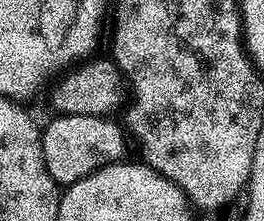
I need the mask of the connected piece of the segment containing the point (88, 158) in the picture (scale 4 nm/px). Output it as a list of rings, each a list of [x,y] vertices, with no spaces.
[[[58,114],[47,126],[41,127],[44,164],[59,187],[71,186],[76,180],[127,157],[127,131],[119,123],[118,127],[114,121],[113,117],[101,118],[95,114]]]

